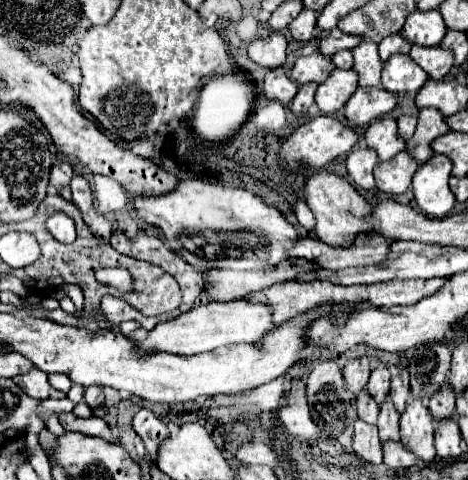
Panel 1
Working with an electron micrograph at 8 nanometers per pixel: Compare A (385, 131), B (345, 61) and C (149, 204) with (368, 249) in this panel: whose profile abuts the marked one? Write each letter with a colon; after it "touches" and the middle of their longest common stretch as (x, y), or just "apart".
A: apart
B: apart
C: touches (293, 246)

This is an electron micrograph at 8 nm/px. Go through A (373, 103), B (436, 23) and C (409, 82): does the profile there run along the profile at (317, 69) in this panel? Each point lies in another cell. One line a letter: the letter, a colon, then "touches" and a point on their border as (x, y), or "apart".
A: apart
B: apart
C: apart

